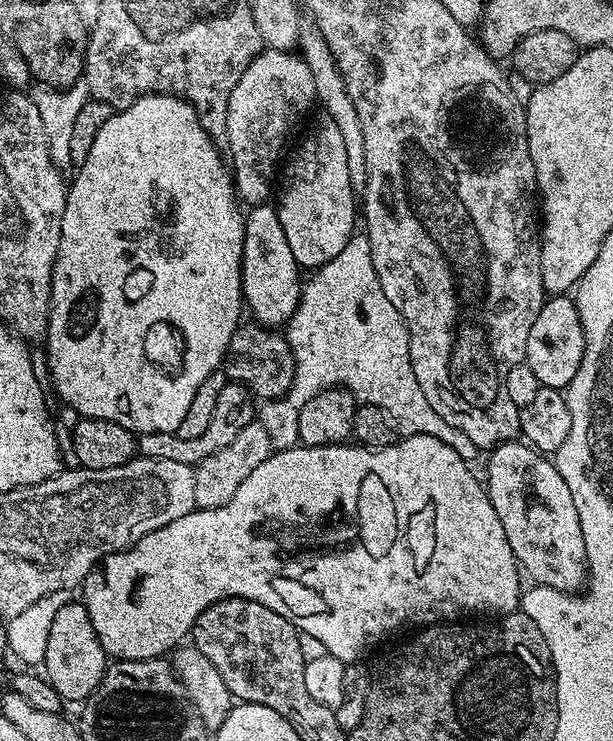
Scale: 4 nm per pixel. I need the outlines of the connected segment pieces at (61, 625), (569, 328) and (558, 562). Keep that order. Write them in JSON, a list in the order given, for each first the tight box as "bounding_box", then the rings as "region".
[{"bounding_box":[42,602,109,701],"region":[[[83,602],[62,606],[50,626],[50,639],[46,642],[46,658],[42,665],[47,680],[54,690],[58,690],[61,701],[87,700],[102,682],[104,669],[109,663],[102,642],[98,642],[98,634],[94,634],[94,622],[90,622],[90,614]]]},{"bounding_box":[524,294,584,389],"region":[[[568,294],[549,295],[542,310],[538,310],[538,318],[534,318],[534,326],[530,326],[530,338],[526,338],[524,358],[534,370],[534,378],[543,387],[567,389],[574,374],[578,374],[578,366],[582,366],[583,353],[584,331],[575,299]]]},{"bounding_box":[486,442,590,593],"region":[[[524,442],[497,444],[491,449],[488,460],[488,480],[486,491],[494,506],[494,514],[498,514],[498,522],[502,522],[502,530],[506,530],[506,542],[510,542],[510,550],[516,563],[520,565],[523,575],[528,576],[537,585],[552,588],[556,592],[575,593],[576,588],[587,581],[590,573],[586,558],[586,542],[582,542],[582,522],[578,522],[578,510],[574,506],[574,498],[570,495],[570,486],[562,482],[562,474],[558,474],[555,463],[545,453]]]}]

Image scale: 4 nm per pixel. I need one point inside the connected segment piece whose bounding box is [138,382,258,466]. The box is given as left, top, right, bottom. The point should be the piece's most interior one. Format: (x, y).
(234, 411)

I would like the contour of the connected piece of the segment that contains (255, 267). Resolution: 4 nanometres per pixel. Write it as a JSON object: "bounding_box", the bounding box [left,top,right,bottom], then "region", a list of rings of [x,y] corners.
{"bounding_box":[242,202,300,329],"region":[[[268,202],[249,207],[244,218],[242,290],[247,311],[248,308],[252,311],[251,319],[261,328],[283,329],[300,305],[300,275],[300,263],[286,243],[286,234],[275,207]]]}

